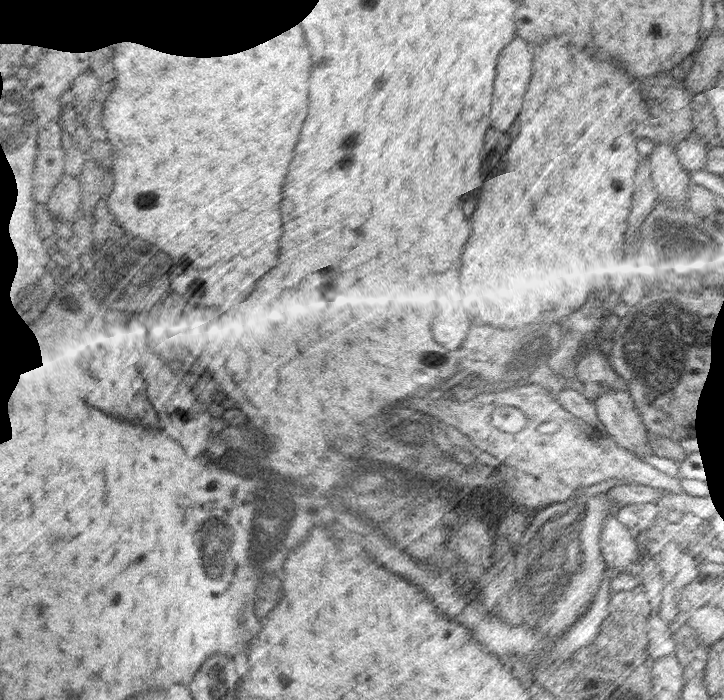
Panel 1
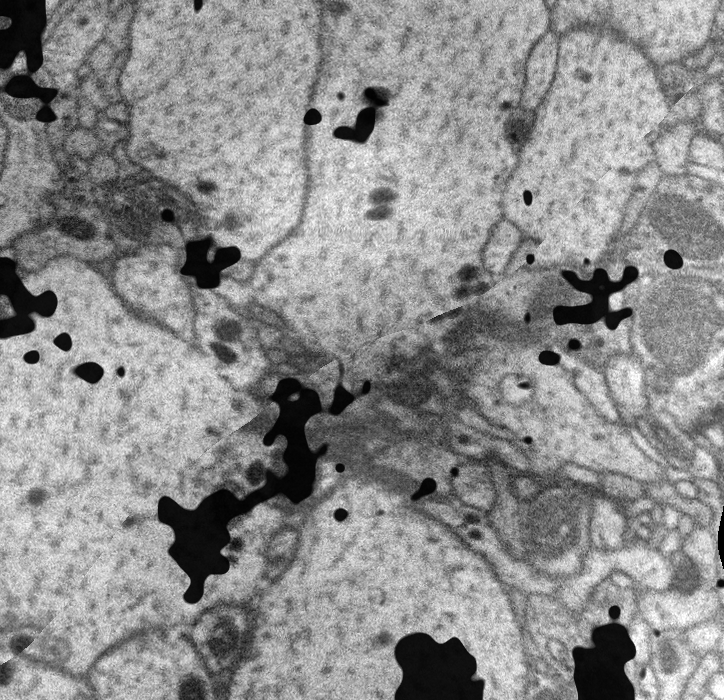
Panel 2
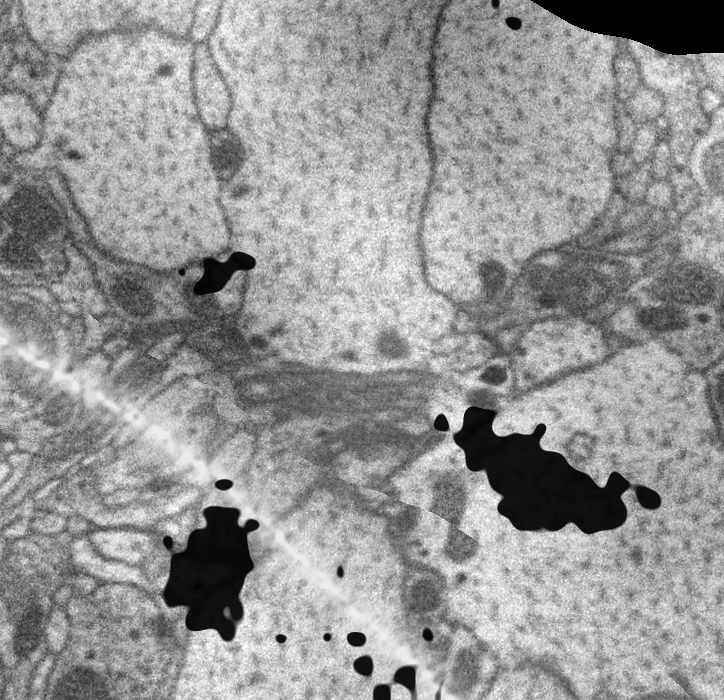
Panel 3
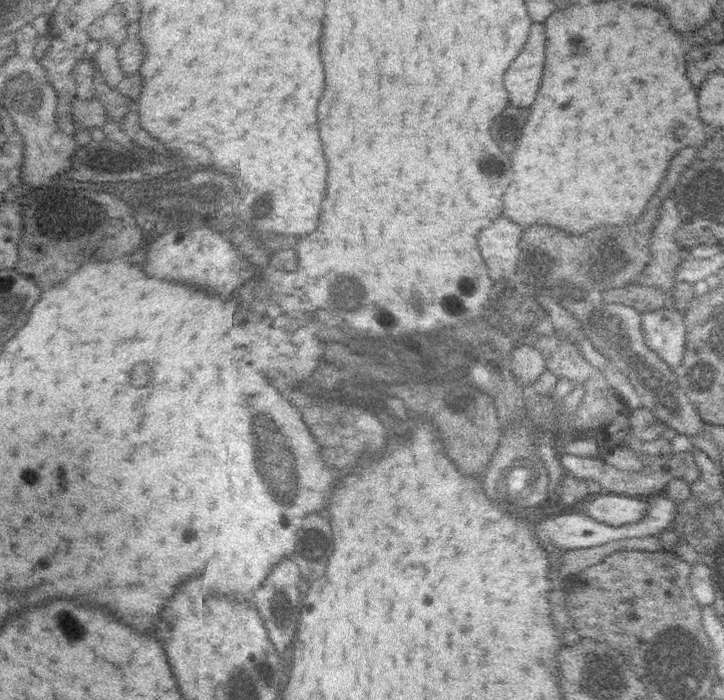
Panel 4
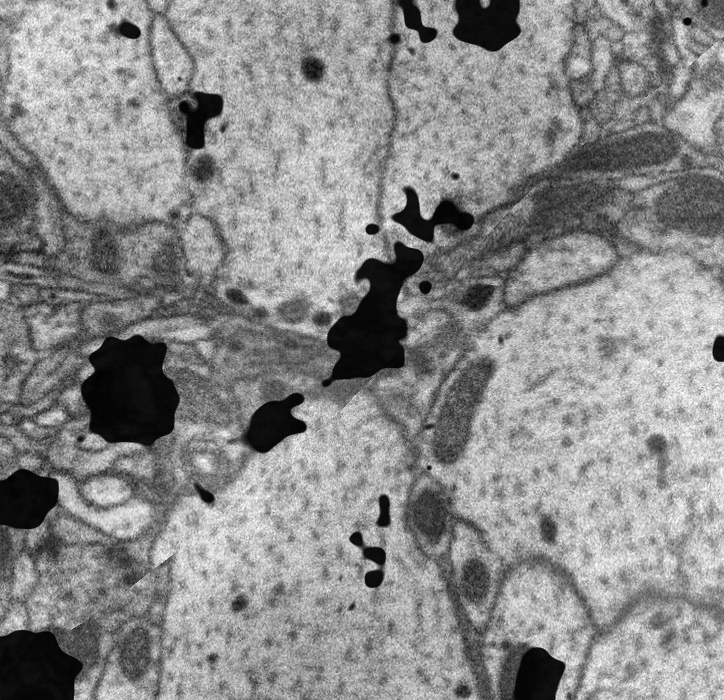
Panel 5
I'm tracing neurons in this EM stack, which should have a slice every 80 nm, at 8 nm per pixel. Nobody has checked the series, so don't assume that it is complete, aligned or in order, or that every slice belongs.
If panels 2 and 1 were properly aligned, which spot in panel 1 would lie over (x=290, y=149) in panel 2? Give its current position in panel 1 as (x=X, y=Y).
(x=271, y=198)

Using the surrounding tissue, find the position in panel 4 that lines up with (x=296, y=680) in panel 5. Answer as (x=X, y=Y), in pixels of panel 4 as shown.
(x=404, y=688)

